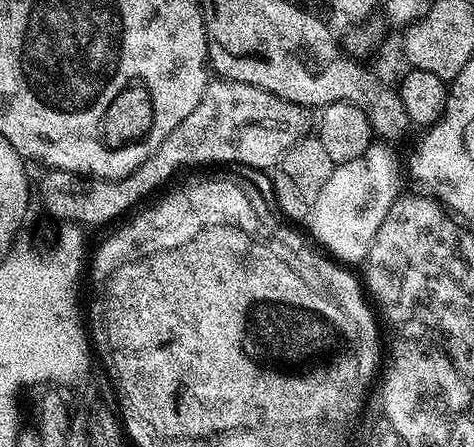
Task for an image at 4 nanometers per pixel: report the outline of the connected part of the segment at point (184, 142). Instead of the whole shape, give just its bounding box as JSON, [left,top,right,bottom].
[37,78,304,226]

